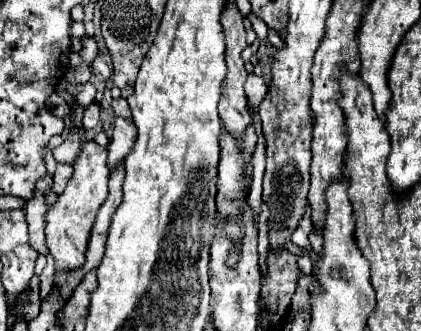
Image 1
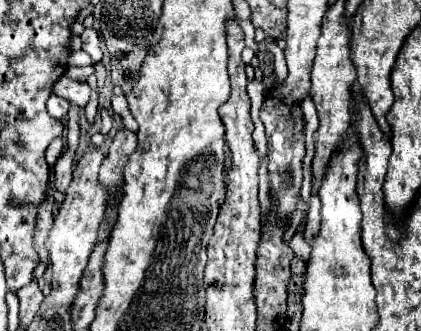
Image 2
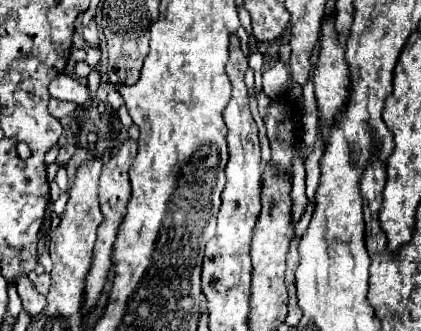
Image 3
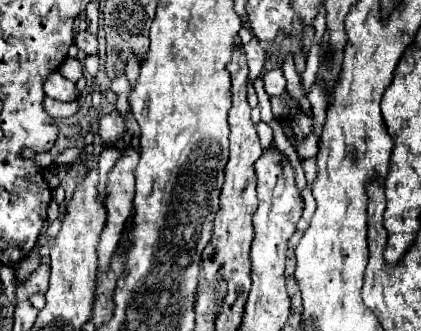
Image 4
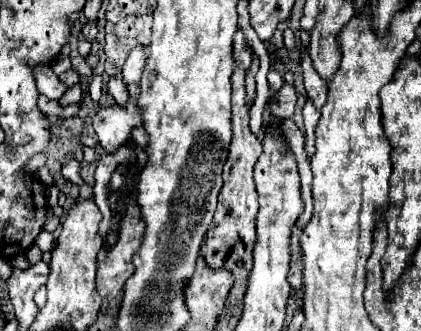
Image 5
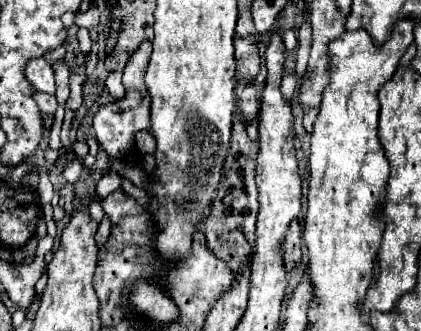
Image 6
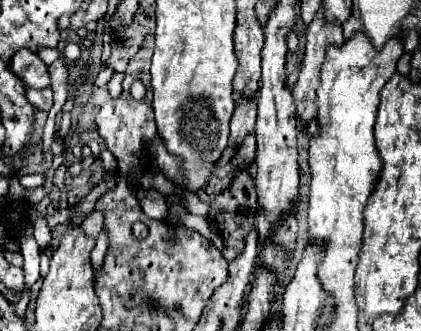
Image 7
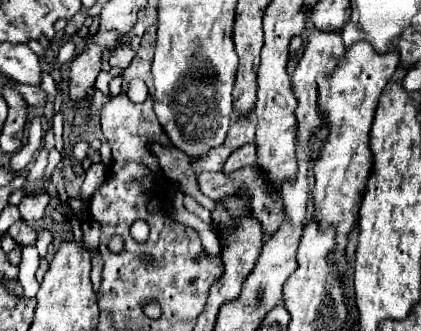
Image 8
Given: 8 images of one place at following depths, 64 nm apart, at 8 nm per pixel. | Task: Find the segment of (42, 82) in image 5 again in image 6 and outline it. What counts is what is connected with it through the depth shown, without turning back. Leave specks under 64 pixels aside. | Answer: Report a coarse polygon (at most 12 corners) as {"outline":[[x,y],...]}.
{"outline":[[44,58],[28,60],[26,78],[34,90],[54,94],[52,66]]}

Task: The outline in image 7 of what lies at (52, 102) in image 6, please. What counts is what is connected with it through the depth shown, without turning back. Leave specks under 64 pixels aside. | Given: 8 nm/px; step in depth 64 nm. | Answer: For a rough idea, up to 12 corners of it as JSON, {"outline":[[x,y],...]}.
{"outline":[[26,87],[28,101],[39,110],[52,108],[52,90]]}

